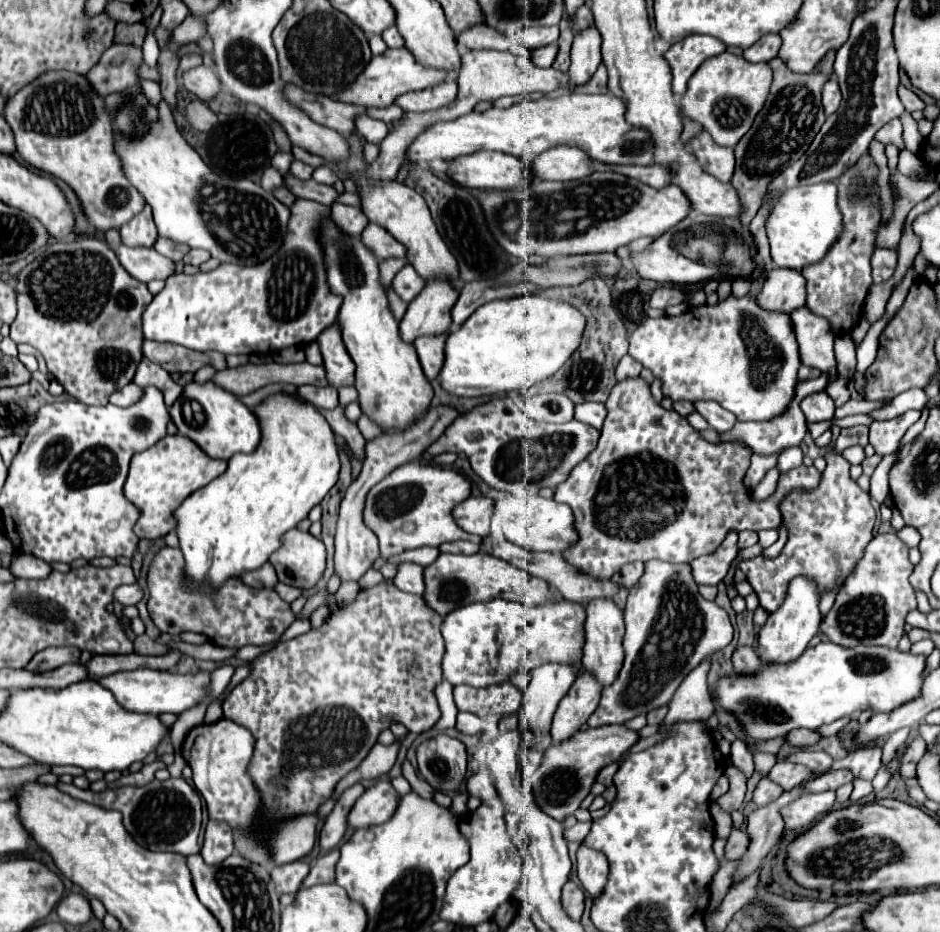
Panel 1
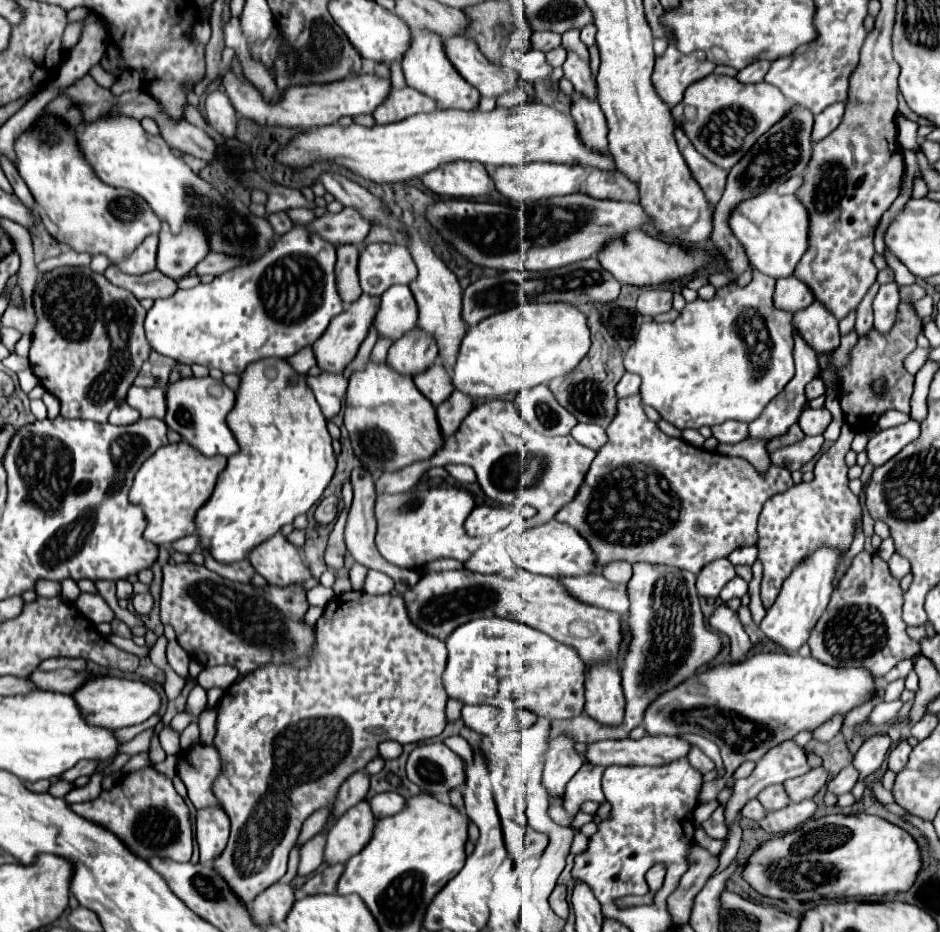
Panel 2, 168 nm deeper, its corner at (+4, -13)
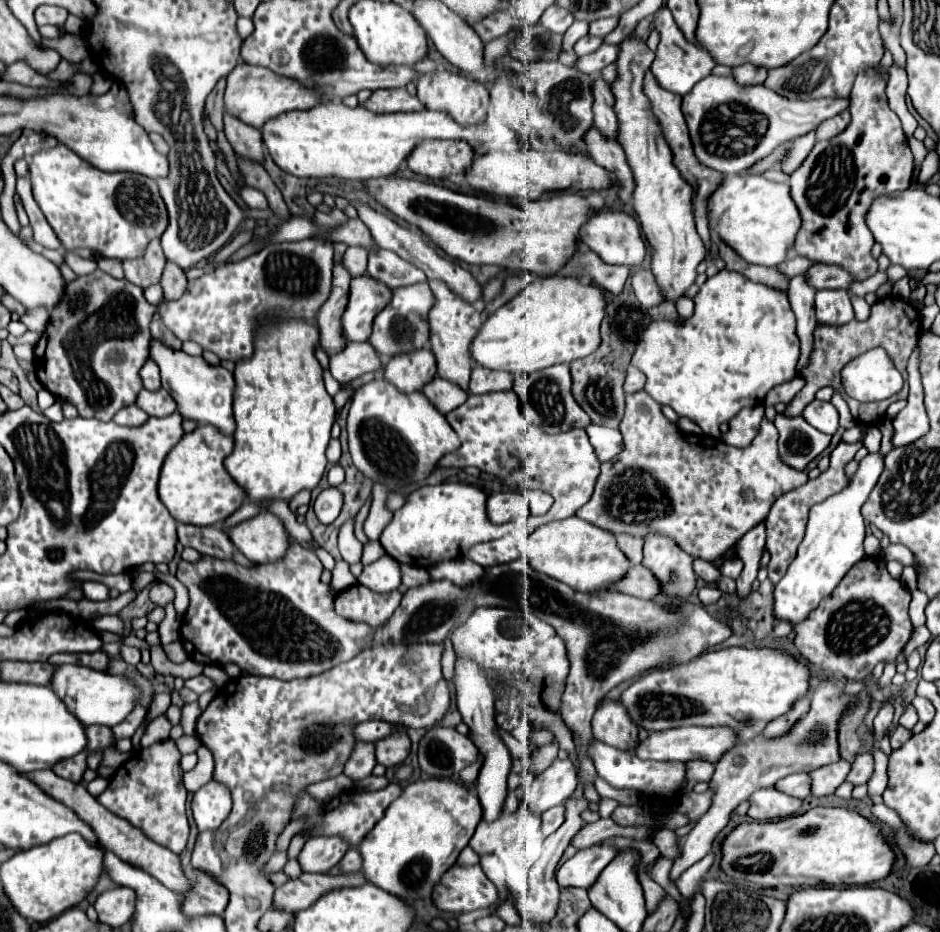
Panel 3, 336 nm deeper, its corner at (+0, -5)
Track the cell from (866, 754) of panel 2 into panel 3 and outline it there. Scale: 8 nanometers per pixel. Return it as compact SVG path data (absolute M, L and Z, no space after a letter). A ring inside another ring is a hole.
M886 702L882 708L880 708L880 712L878 712L878 716L874 718L874 736L884 736L886 732L888 732L888 728L890 728L890 724L892 724L892 716L894 716L894 708L892 708L892 704L890 702Z

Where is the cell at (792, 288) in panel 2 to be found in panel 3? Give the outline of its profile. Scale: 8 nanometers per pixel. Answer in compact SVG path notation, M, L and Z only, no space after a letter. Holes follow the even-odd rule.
M814 264L804 274L806 284L810 284L814 290L836 290L836 288L848 288L852 284L850 274L838 266L828 264Z

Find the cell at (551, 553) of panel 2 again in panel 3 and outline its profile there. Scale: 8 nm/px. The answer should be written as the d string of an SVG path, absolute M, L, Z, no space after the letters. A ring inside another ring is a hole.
M570 516L566 520L548 522L536 528L522 544L520 544L520 558L528 560L532 568L540 574L546 574L554 580L560 580L574 590L594 592L594 590L608 590L612 582L622 578L626 570L632 566L626 556L616 546L616 536L580 520L578 516Z

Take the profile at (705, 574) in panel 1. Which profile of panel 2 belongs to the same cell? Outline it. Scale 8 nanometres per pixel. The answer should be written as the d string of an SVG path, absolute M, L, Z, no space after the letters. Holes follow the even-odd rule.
M722 558L716 560L712 564L708 564L696 578L696 588L700 596L712 596L716 598L720 594L720 590L736 576L734 566L730 564L730 560Z

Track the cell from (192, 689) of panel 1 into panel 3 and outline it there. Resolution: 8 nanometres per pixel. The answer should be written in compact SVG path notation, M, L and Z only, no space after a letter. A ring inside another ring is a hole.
M58 666L58 672L54 674L54 690L62 700L66 700L66 706L82 720L82 724L102 724L102 726L114 726L126 720L126 716L140 704L142 690L140 686L126 676L90 670L86 666Z

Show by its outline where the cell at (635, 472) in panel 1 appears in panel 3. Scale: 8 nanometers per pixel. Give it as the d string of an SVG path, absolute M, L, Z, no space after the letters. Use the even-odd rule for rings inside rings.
M644 390L626 396L626 414L620 422L624 436L624 450L600 466L600 476L590 502L578 508L576 516L600 526L612 534L630 534L646 538L648 534L662 534L672 538L686 554L706 562L718 562L726 552L760 524L770 510L770 504L784 492L802 486L808 476L784 464L778 456L778 430L764 418L758 436L744 448L734 448L710 436L694 436L680 432L662 412L660 404Z

